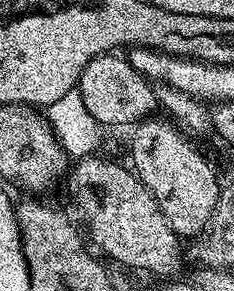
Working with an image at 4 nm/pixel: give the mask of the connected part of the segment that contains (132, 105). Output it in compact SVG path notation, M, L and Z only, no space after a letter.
M111 53L88 61L88 65L84 65L84 73L80 73L76 88L88 113L106 129L137 125L142 120L151 118L158 107L158 99L154 96L155 88L150 80L132 69L129 58L122 56L121 59L120 56L121 54Z

